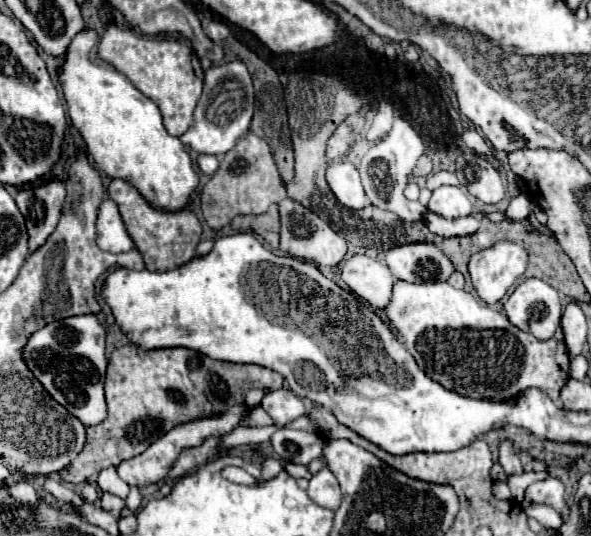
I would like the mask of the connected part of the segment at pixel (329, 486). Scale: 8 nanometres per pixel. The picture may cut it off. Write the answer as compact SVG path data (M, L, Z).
M321 468L311 480L309 480L309 488L307 494L319 502L319 506L327 506L331 510L339 508L341 502L341 492L339 492L339 484L335 480L335 476L331 474L329 468Z

